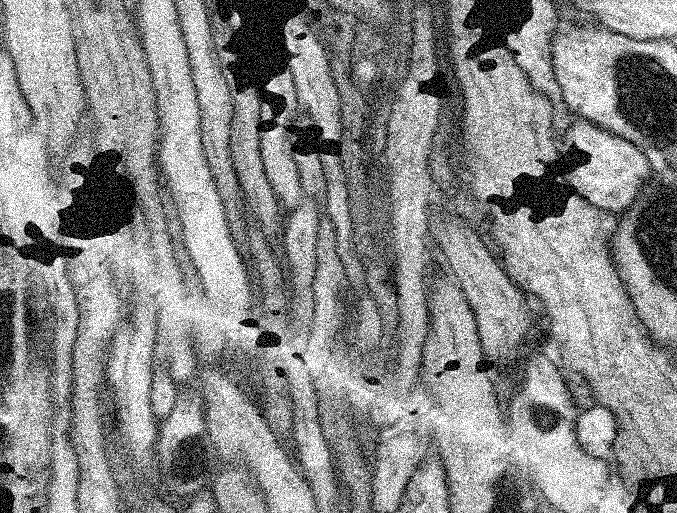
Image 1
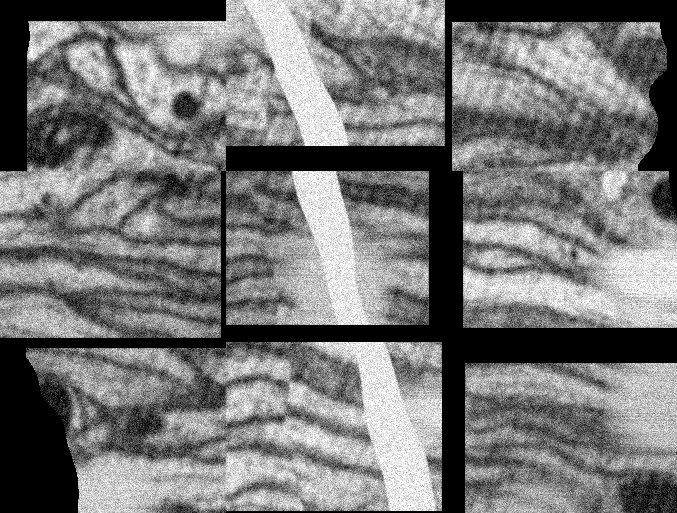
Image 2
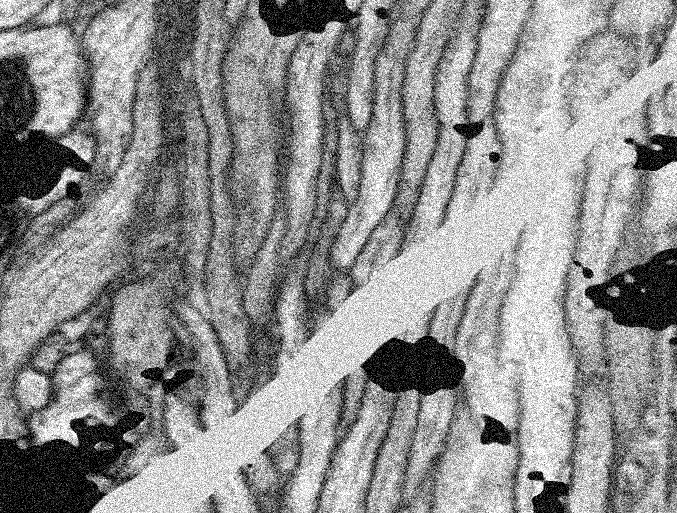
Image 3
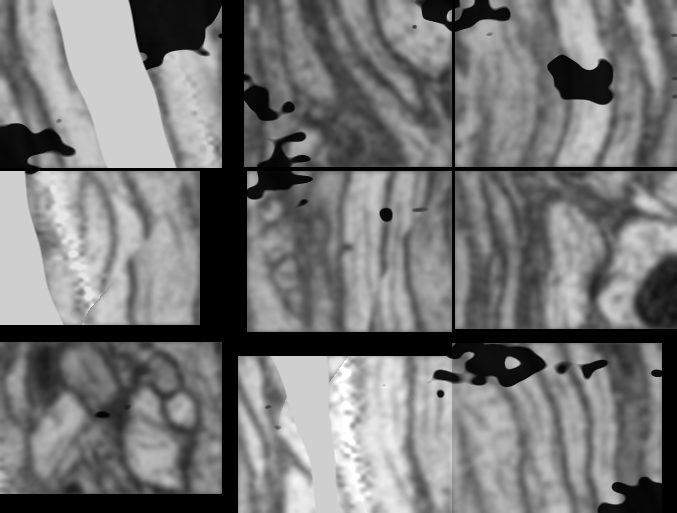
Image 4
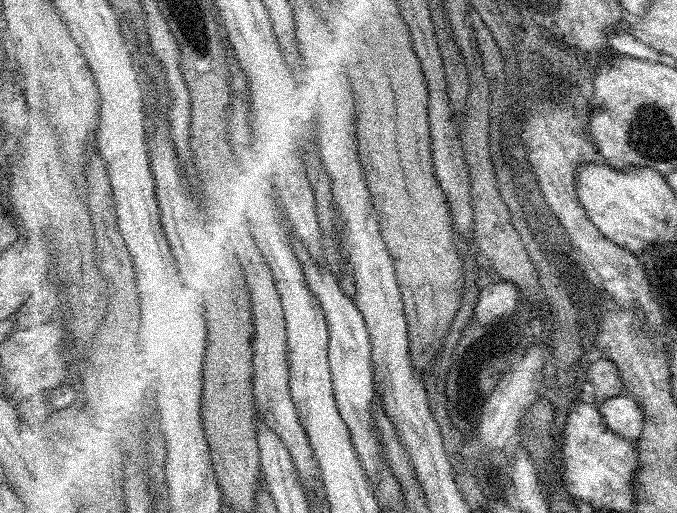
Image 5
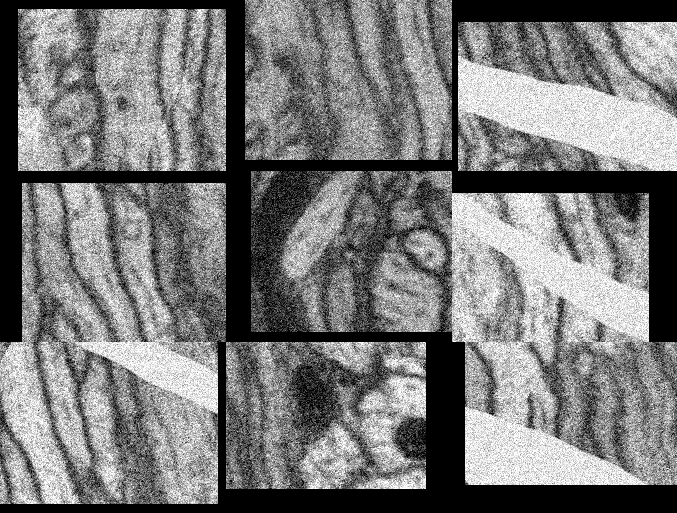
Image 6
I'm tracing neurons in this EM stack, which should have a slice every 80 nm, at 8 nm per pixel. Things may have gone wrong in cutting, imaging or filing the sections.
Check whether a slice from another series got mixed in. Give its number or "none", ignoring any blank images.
none

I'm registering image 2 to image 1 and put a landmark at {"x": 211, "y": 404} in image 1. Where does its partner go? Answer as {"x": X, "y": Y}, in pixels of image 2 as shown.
{"x": 197, "y": 407}

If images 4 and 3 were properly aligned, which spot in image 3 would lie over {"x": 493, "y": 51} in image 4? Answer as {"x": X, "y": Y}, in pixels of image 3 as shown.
{"x": 644, "y": 251}

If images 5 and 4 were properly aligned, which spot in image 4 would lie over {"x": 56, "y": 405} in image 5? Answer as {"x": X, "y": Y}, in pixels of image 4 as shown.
{"x": 274, "y": 214}

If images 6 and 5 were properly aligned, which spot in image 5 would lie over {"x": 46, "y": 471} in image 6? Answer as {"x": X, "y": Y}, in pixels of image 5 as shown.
{"x": 289, "y": 285}

